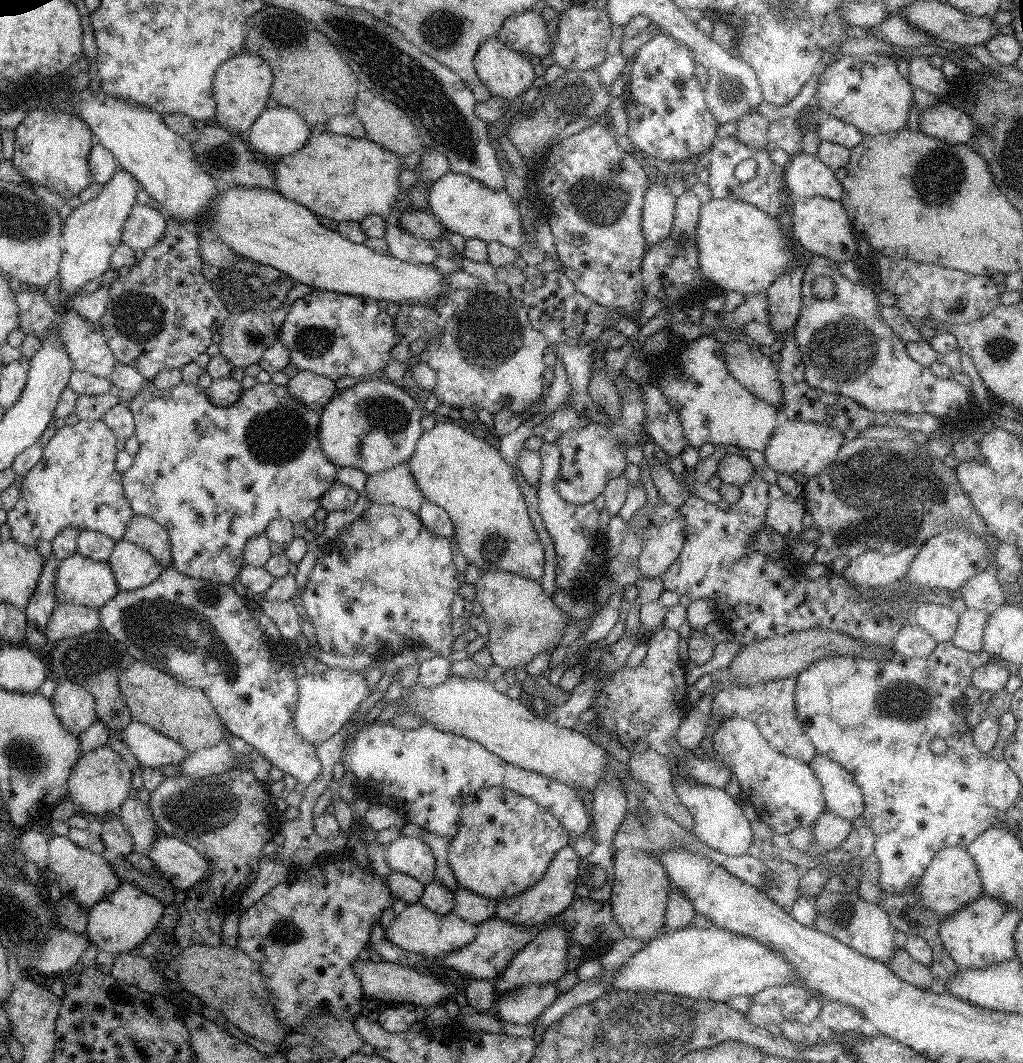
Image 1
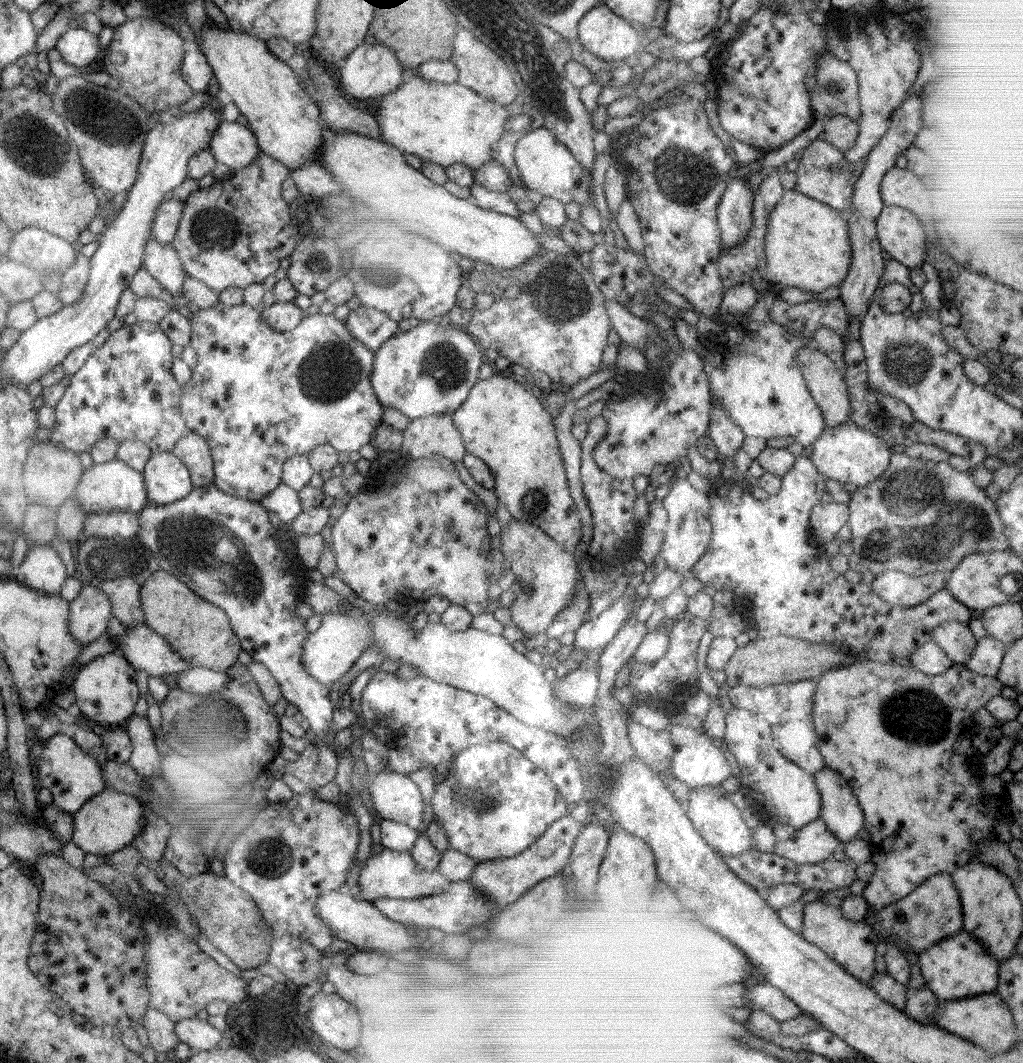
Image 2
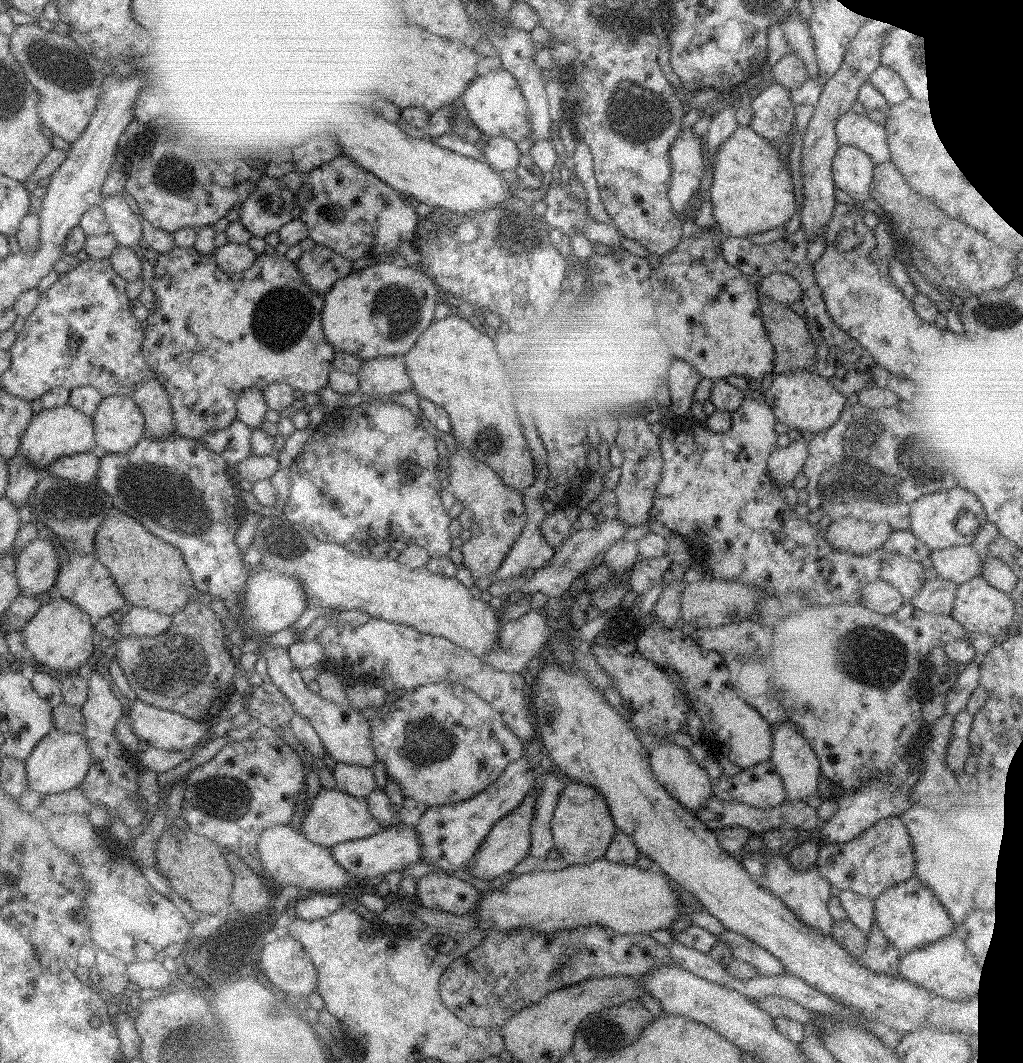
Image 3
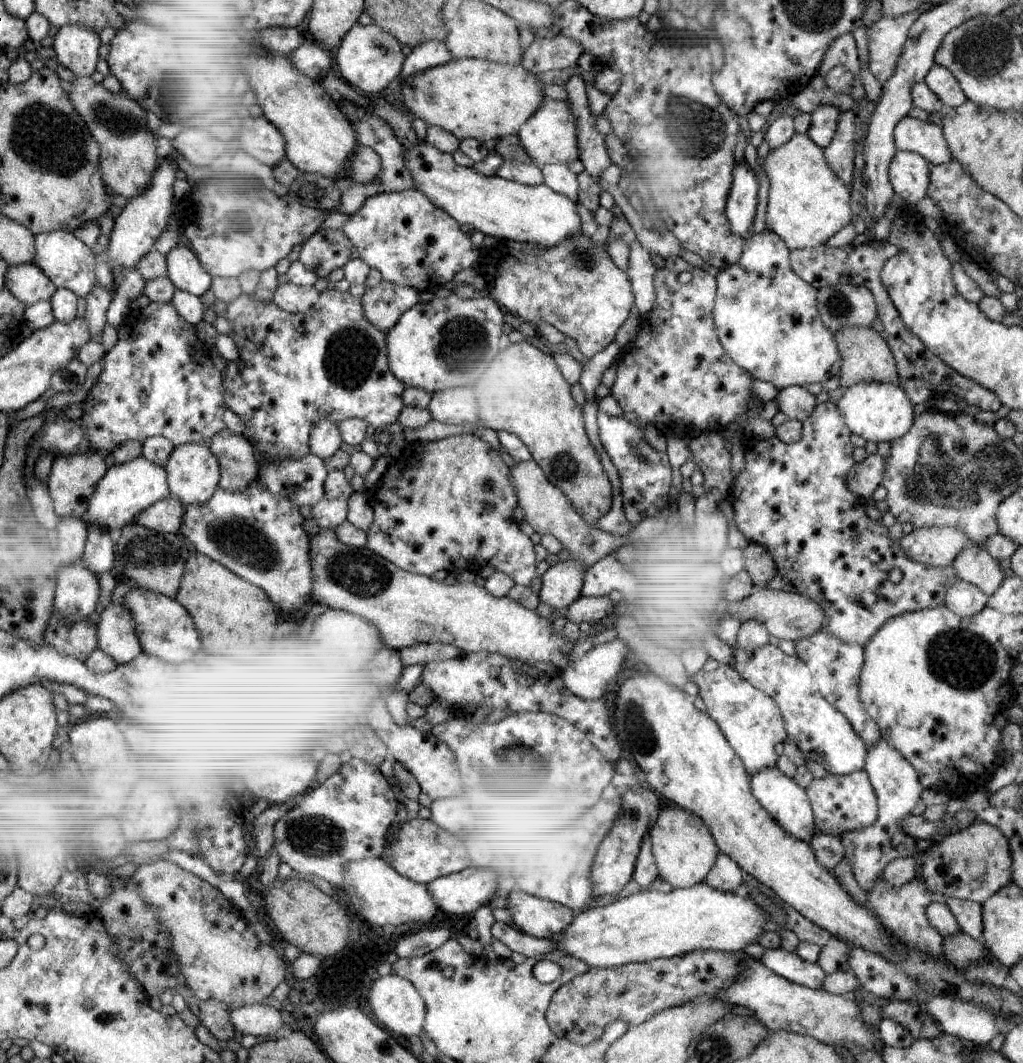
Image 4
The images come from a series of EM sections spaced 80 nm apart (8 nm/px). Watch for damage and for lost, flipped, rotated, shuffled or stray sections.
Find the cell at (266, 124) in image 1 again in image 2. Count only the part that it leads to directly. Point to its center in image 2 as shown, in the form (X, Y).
(373, 71)

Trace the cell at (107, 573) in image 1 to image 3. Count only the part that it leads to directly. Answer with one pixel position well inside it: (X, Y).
(53, 434)

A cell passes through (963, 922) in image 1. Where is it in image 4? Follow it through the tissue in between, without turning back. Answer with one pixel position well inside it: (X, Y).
(1014, 925)

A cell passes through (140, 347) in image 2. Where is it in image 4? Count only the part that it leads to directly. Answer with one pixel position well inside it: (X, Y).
(158, 380)

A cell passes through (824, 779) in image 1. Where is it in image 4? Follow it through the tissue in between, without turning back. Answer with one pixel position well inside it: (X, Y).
(896, 783)

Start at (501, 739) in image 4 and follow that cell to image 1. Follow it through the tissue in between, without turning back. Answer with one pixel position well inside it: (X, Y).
(506, 843)

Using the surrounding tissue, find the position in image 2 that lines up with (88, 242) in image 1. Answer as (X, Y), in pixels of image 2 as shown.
(173, 149)

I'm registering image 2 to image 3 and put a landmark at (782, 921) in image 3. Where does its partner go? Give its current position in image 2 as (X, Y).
(826, 981)

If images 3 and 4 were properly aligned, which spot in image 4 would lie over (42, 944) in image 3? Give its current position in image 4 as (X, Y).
(149, 994)

